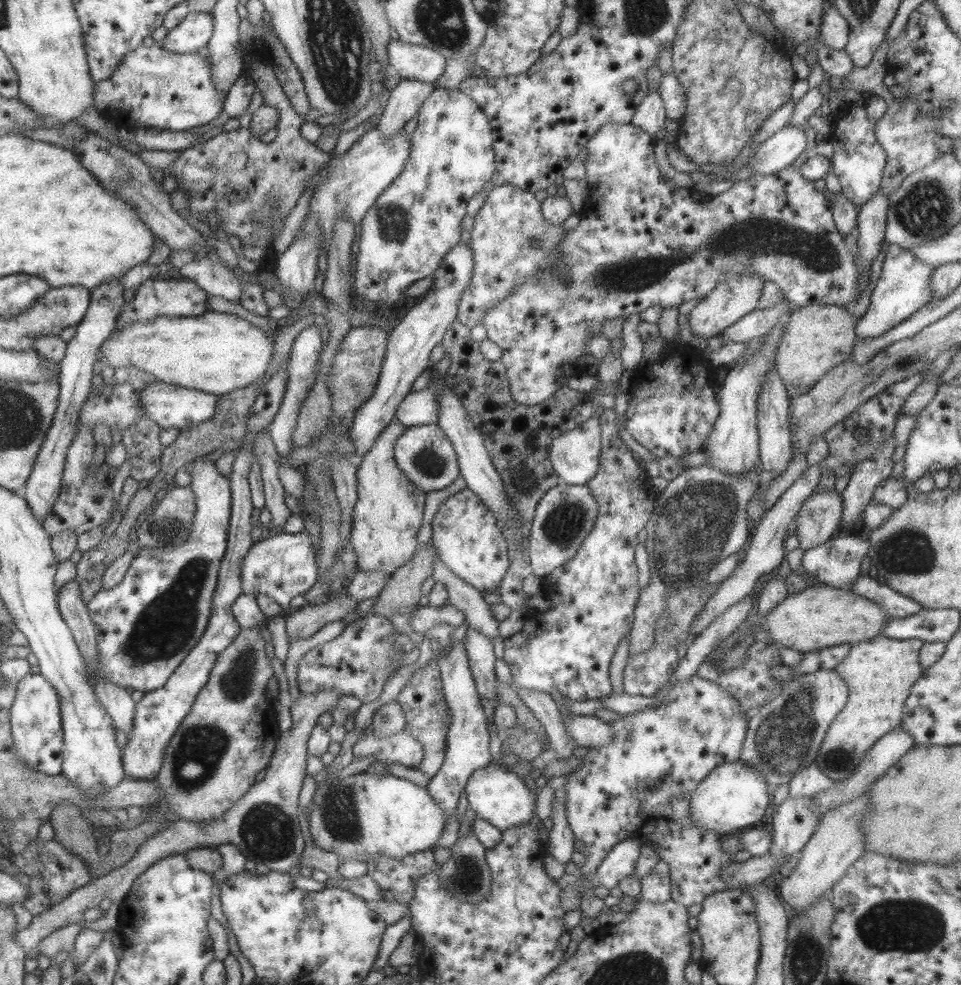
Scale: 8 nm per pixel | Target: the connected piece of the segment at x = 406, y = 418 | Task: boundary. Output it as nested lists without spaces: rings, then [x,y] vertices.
[[[425,388],[407,393],[397,405],[392,418],[399,424],[410,427],[435,423],[437,413],[436,394],[432,388]]]

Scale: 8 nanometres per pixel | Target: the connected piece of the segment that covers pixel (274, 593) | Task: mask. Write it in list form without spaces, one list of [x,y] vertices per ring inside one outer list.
[[[305,529],[294,534],[276,532],[273,536],[253,544],[243,557],[240,570],[242,593],[266,594],[280,606],[281,611],[287,612],[289,600],[303,594],[317,582],[317,572],[313,542]]]

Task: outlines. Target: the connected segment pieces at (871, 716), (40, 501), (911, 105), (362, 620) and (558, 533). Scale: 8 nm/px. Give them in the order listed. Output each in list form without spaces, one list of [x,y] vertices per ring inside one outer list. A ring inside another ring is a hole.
[[[879,634],[870,640],[863,640],[850,645],[847,656],[835,668],[832,668],[838,678],[845,683],[848,697],[845,706],[837,713],[826,730],[826,735],[823,737],[814,759],[815,767],[827,778],[833,781],[847,778],[860,764],[871,745],[900,724],[902,706],[907,698],[910,686],[918,680],[923,670],[918,663],[918,652],[922,644],[923,641],[919,639],[897,640]]]
[[[111,278],[107,282],[101,282],[90,290],[90,301],[84,317],[76,325],[74,336],[66,344],[64,357],[58,361],[58,395],[56,409],[52,416],[48,431],[45,433],[42,445],[38,448],[34,458],[29,478],[25,481],[21,491],[26,505],[35,520],[41,524],[51,506],[55,504],[55,498],[61,490],[62,470],[67,448],[71,444],[76,430],[78,430],[79,411],[86,403],[90,388],[91,376],[93,376],[93,362],[98,358],[99,345],[114,331],[118,321],[123,300],[122,284],[120,278]]]
[[[911,95],[903,100],[893,97],[893,102],[886,105],[885,112],[874,122],[874,136],[886,156],[878,186],[882,194],[889,194],[906,176],[931,164],[942,153],[935,146],[935,140],[940,137],[937,127],[937,119],[919,114],[918,102]]]
[[[366,614],[348,623],[343,628],[342,632],[332,640],[317,645],[307,651],[301,657],[297,665],[296,682],[300,694],[315,694],[323,689],[335,689],[340,692],[340,696],[355,696],[361,703],[375,701],[382,691],[383,683],[387,676],[389,676],[391,671],[397,669],[395,667],[391,668],[389,664],[395,665],[399,657],[405,653],[401,649],[401,641],[395,638],[395,636],[390,636],[391,631],[393,631],[393,626],[389,619],[385,619],[383,616]],[[394,640],[398,640],[398,646],[395,651],[392,649]]]
[[[561,482],[549,488],[539,499],[534,518],[528,527],[529,538],[525,543],[525,553],[529,557],[532,574],[544,580],[555,568],[573,558],[585,536],[588,536],[593,529],[595,519],[597,519],[597,504],[587,486]]]

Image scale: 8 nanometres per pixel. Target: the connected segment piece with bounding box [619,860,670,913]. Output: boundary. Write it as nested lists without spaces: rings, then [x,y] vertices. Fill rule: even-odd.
[[[659,861],[654,869],[640,879],[640,895],[633,904],[619,903],[621,912],[629,913],[637,901],[662,903],[669,900],[670,878],[669,867],[665,861]]]

